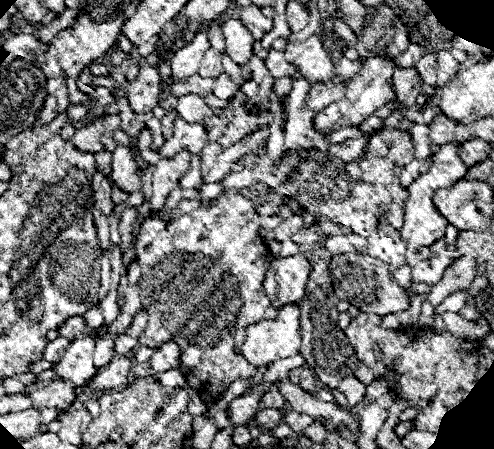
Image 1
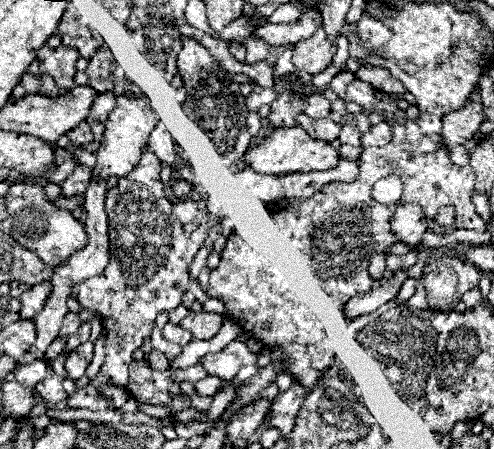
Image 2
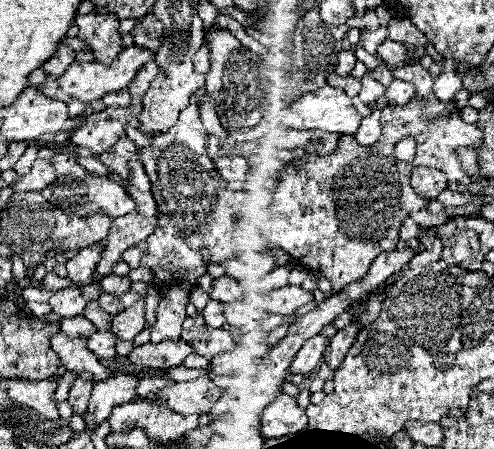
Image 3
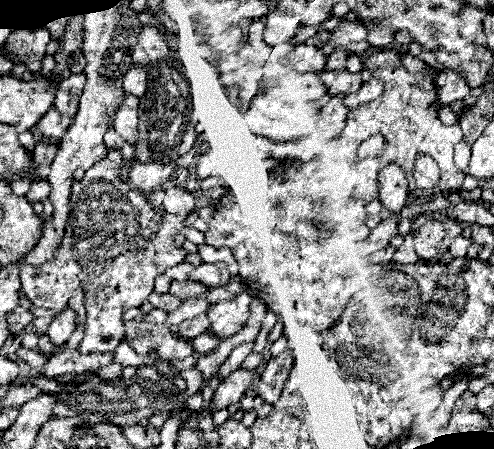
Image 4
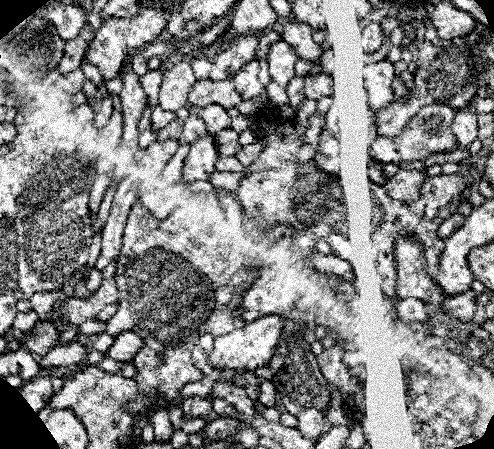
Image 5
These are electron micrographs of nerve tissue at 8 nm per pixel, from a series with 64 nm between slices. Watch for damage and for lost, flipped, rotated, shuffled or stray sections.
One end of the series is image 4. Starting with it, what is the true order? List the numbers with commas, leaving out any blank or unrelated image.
4, 2, 3, 5, 1

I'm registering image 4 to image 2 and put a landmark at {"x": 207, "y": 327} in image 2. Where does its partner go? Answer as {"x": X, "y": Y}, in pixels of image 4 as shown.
{"x": 217, "y": 279}

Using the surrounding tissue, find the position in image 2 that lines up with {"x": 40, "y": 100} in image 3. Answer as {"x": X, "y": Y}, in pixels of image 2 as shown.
{"x": 1, "y": 132}

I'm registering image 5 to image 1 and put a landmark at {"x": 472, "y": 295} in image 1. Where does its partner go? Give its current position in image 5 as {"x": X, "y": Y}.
{"x": 465, "y": 337}

